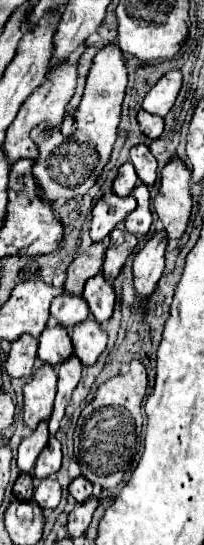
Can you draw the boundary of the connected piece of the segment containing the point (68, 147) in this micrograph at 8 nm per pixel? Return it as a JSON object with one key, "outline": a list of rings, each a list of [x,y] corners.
{"outline":[[[109,44],[97,52],[93,66],[87,76],[85,94],[81,104],[75,110],[77,132],[73,136],[61,136],[55,130],[55,144],[35,142],[39,148],[39,158],[33,166],[33,178],[41,184],[41,196],[51,204],[57,200],[71,200],[83,196],[99,178],[101,170],[109,162],[111,148],[117,138],[117,126],[121,116],[121,102],[127,88],[127,68],[121,58],[121,50],[117,44]]]}

